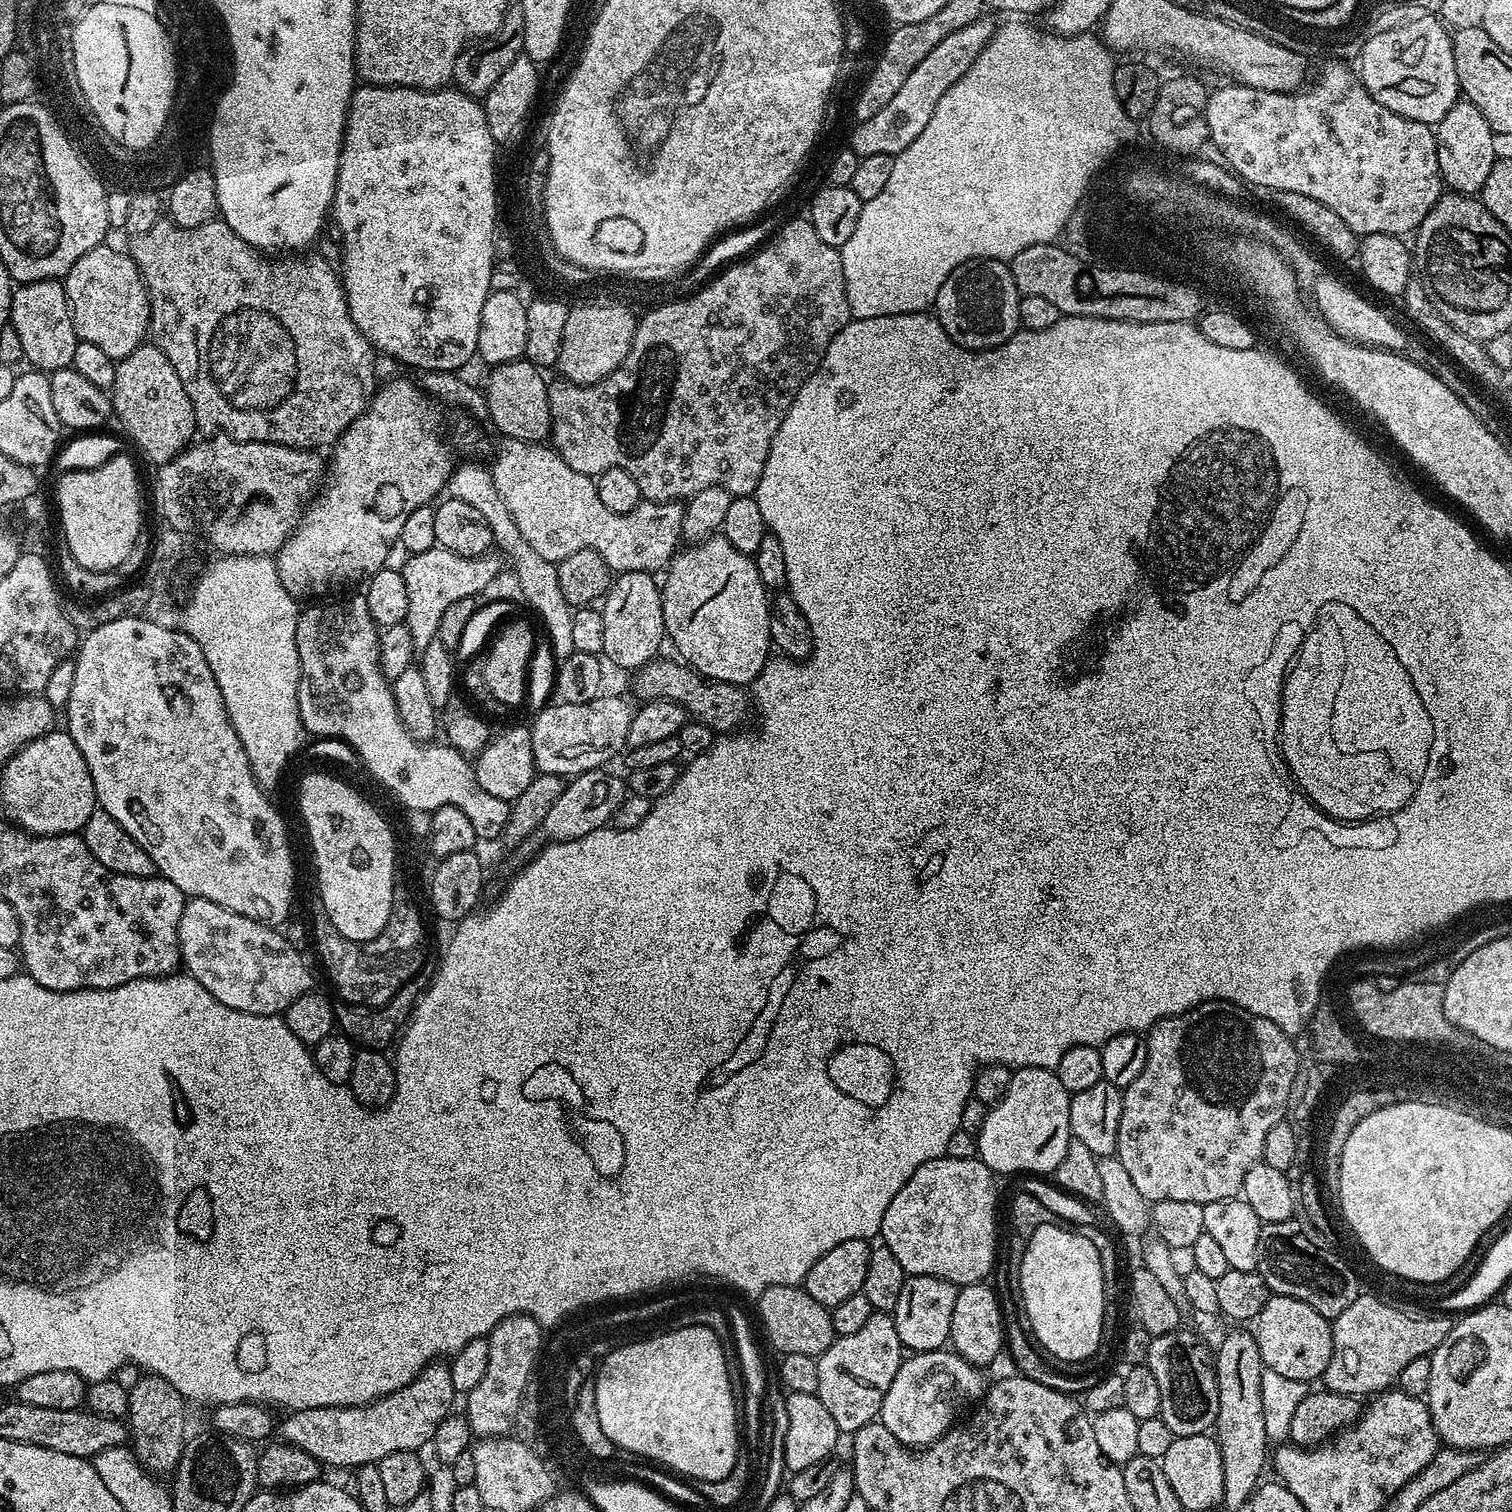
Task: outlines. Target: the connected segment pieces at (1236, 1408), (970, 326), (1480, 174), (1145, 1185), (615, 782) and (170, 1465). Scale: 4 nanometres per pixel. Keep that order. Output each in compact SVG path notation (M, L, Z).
M1251 1331L1230 1333L1221 1342L1220 1349L1215 1349L1214 1363L1218 1382L1218 1418L1214 1435L1222 1450L1222 1504L1225 1509L1240 1508L1251 1501L1257 1484L1261 1483L1264 1464L1266 1468L1270 1460L1270 1441L1262 1418L1262 1374L1266 1369Z
M972 260L958 266L938 290L934 315L955 344L983 350L1004 344L1020 328L1020 292L1014 286L1012 269L1003 260Z
M1457 99L1450 110L1446 110L1446 118L1435 125L1436 149L1438 150L1438 166L1440 179L1448 184L1456 194L1479 194L1484 188L1486 177L1495 166L1498 153L1496 153L1497 133L1492 131L1490 122L1482 118L1478 106L1469 100Z
M1212 1000L1209 1004L1199 1004L1188 1012L1159 1020L1152 1028L1148 1029L1148 1053L1146 1066L1142 1066L1142 1074L1130 1082L1130 1086L1123 1089L1124 1109L1122 1118L1118 1122L1118 1142L1116 1143L1115 1157L1122 1162L1122 1166L1130 1174L1134 1187L1142 1193L1142 1198L1150 1202L1175 1198L1181 1202L1222 1202L1231 1200L1241 1195L1246 1178L1246 1170L1250 1166L1261 1163L1262 1142L1266 1142L1266 1133L1272 1129L1279 1120L1285 1119L1287 1098L1290 1096L1291 1083L1296 1080L1299 1070L1300 1055L1292 1044L1292 1037L1284 1040L1281 1032L1276 1030L1274 1022L1266 1022L1266 1018L1258 1018L1258 1014L1250 1014L1245 1008L1237 1004L1227 1004L1224 1000Z
M595 768L592 772L584 772L581 776L573 776L562 790L562 798L554 802L553 808L546 814L540 832L548 842L557 840L573 840L583 838L594 830L605 827L613 814L622 806L626 795L626 780L623 775L615 776L604 768Z
M156 1374L143 1375L134 1386L129 1387L126 1420L129 1425L130 1442L141 1465L153 1475L167 1475L176 1469L188 1436L186 1407L188 1406L181 1392Z

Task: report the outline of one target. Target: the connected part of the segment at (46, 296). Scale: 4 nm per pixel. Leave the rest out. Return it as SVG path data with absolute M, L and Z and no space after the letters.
M39 280L19 285L12 293L10 326L18 330L24 360L32 363L29 365L33 369L51 374L71 365L77 342L76 331L72 328L72 315L60 280Z

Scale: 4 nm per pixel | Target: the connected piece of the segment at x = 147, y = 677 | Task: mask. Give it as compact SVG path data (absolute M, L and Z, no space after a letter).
M127 616L118 618L118 622L106 622L106 626L98 626L79 641L74 656L76 669L74 687L70 689L66 709L66 731L74 738L78 750L82 750L82 758L86 758L97 805L110 814L110 818L114 818L118 826L122 826L122 830L126 830L126 834L130 834L130 838L134 838L134 842L146 850L146 854L150 854L157 873L174 882L174 886L178 886L185 897L206 898L210 902L218 902L218 906L226 906L226 910L234 910L234 914L254 918L254 922L280 926L292 908L292 891L296 888L296 864L292 861L292 848L288 845L288 828L279 810L268 801L269 793L261 788L250 770L246 750L242 750L242 742L226 714L218 682L214 682L214 674L210 674L210 665L206 663L202 650L198 650L198 642L175 627L167 628L164 624L155 624L148 619L144 616Z

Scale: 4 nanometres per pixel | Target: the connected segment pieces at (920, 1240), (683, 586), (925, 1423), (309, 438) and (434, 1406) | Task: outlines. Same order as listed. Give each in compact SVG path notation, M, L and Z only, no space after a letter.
M946 1154L941 1156L939 1160L931 1160L922 1166L918 1166L918 1170L914 1170L914 1174L910 1178L910 1182L906 1182L906 1186L902 1186L902 1190L898 1190L898 1194L894 1194L894 1198L890 1202L890 1206L886 1206L886 1218L882 1218L882 1226L880 1227L879 1239L882 1241L883 1247L890 1250L890 1254L894 1254L894 1258L898 1258L898 1262L902 1262L905 1273L908 1276L933 1276L934 1278L942 1278L950 1281L951 1284L963 1286L966 1284L979 1284L987 1281L993 1275L996 1260L996 1184L994 1174L977 1158L975 1160L967 1160L966 1158L950 1158Z
M722 534L684 547L672 557L666 569L668 577L662 580L662 614L667 639L676 647L675 655L693 672L709 680L751 685L768 663L774 648L770 638L770 592L758 574L756 561L742 554L742 550L734 550Z
M952 1350L918 1352L901 1359L898 1374L894 1374L894 1382L890 1382L890 1390L886 1390L886 1398L882 1398L879 1423L884 1424L886 1430L890 1430L890 1434L894 1434L894 1438L898 1438L898 1442L902 1442L907 1448L917 1450L927 1448L948 1433L948 1429L957 1419L956 1407L966 1403L976 1391L977 1393L981 1391L980 1376L976 1372L979 1371Z
M217 218L198 226L189 232L180 232L171 224L155 224L156 228L136 240L135 254L144 285L148 291L148 301L152 311L150 336L156 345L170 358L170 366L182 378L186 394L194 406L196 427L204 434L233 436L235 440L253 440L281 444L287 448L319 449L319 444L331 445L340 439L341 434L354 423L368 408L372 394L378 387L376 357L371 342L358 330L350 318L348 300L344 297L341 277L320 256L308 256L305 260L276 260L271 264L267 255L251 248L222 218Z
M444 1362L428 1364L406 1386L394 1390L390 1394L373 1400L371 1404L359 1404L353 1408L335 1408L334 1406L318 1406L317 1408L298 1408L287 1413L284 1421L279 1421L278 1436L285 1444L292 1444L298 1450L306 1450L321 1465L332 1468L349 1468L355 1470L364 1464L379 1464L386 1454L399 1452L416 1452L420 1447L431 1445L434 1430L450 1415L448 1408L457 1395L454 1382L450 1382L450 1370Z

